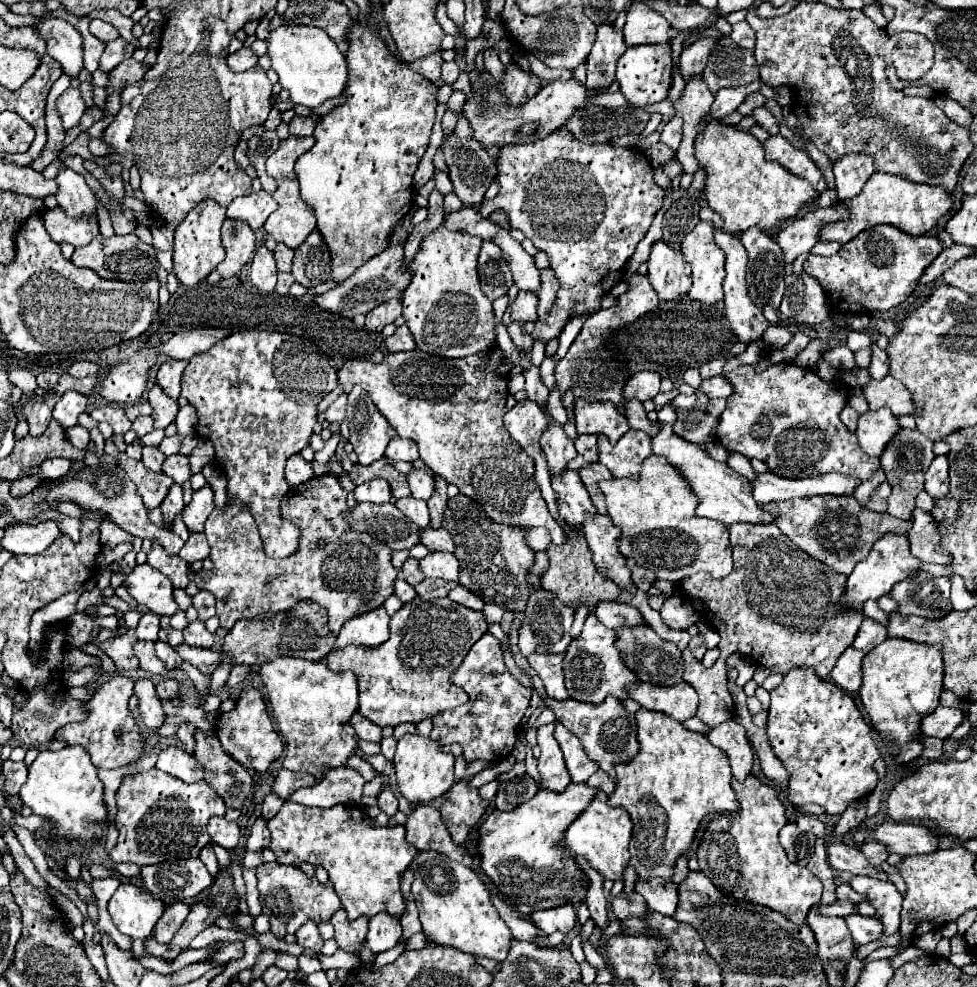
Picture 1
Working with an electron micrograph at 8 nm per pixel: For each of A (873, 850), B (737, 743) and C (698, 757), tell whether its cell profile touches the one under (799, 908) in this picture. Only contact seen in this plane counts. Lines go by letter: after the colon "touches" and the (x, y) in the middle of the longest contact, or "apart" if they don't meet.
A: apart
B: touches (742, 778)
C: touches (736, 799)

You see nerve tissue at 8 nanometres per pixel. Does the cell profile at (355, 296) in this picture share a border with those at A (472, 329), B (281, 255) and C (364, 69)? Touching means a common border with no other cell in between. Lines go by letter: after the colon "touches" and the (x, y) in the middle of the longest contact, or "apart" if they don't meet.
A: touches (408, 282)
B: apart
C: touches (361, 265)

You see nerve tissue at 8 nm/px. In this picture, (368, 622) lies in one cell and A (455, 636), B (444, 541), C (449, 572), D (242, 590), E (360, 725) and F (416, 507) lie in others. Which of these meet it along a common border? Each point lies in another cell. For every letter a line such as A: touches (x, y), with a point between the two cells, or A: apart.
A: touches (367, 645)
B: apart
C: apart
D: touches (355, 615)
E: apart
F: apart

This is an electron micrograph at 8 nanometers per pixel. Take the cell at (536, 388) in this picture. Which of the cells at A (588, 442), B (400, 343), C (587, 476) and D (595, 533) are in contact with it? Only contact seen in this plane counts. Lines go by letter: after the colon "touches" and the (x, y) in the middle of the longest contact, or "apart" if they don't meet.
A: apart
B: apart
C: apart
D: apart

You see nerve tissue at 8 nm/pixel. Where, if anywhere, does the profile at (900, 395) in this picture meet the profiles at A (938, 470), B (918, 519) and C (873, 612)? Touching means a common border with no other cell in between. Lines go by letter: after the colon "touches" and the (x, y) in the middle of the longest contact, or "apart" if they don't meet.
A: apart
B: apart
C: apart

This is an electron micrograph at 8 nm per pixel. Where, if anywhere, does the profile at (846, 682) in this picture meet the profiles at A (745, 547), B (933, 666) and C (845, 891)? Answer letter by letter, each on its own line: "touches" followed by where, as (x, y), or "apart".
A: touches (837, 659)
B: touches (861, 672)
C: apart

